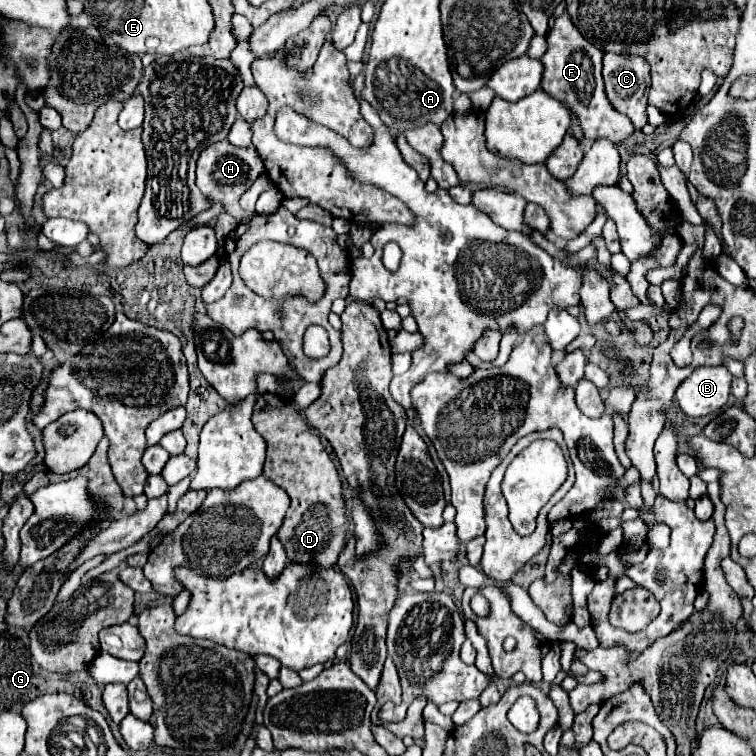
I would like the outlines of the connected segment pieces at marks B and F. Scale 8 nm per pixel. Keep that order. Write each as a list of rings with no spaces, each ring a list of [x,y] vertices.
[[[700,366],[676,390],[684,414],[706,416],[728,402],[732,374],[726,366]]]
[[[562,14],[556,18],[554,28],[546,36],[546,42],[548,42],[548,50],[540,58],[540,62],[544,66],[542,88],[550,96],[554,96],[558,100],[566,100],[570,104],[570,108],[580,118],[580,126],[582,126],[584,138],[588,142],[594,142],[596,138],[624,142],[626,136],[630,136],[634,132],[634,126],[632,126],[630,118],[626,118],[624,114],[614,110],[614,106],[610,106],[610,100],[606,98],[604,80],[602,80],[602,50],[598,50],[586,38],[582,38],[582,34],[570,22],[568,14]]]

